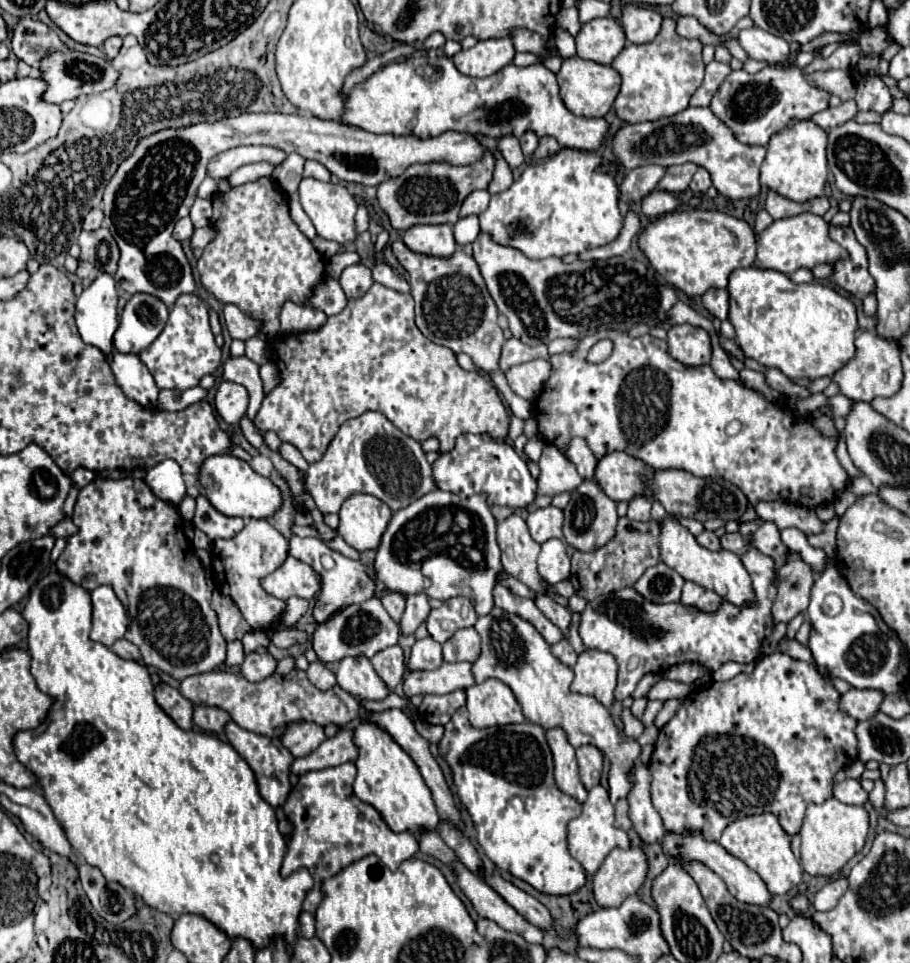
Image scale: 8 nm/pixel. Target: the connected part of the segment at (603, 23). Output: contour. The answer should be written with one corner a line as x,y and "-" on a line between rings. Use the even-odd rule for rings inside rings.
612,17
592,19
590,23
584,23
576,35
578,57
602,65
610,65
624,47
626,35
622,31
622,25

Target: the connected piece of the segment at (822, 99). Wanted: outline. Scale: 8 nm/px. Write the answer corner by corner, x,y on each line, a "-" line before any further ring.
796,65
790,67
766,67
760,73
746,73
744,69
732,71
718,93
714,95
710,109
734,131
734,135
748,145
766,145
770,135
776,135
790,123
790,119
810,119
812,115
828,107
830,93
810,85

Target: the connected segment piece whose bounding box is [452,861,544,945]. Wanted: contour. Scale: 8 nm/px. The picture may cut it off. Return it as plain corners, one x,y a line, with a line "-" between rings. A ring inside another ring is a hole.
456,861
452,867
454,867
454,875
456,875
460,889
472,901
472,905
480,917
498,923
498,927
502,927
506,931
522,935
528,943
542,945
544,931
540,927
526,923
526,919
522,919
522,915
518,915
518,911
514,911
514,907
510,907
492,887
488,887
478,875
468,871
460,861

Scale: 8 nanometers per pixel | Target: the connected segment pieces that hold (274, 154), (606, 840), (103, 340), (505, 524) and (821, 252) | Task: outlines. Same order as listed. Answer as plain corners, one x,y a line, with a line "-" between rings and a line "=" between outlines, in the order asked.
250,145
250,147
234,147
234,149
228,149
228,151
220,153
218,161
210,167
212,177
220,179
218,181
218,191
220,193
230,191
230,185
224,177
228,177
238,167
242,167
246,163
256,163
256,161
268,161
268,163
278,165
278,163
284,161
284,151
272,149
272,147
254,147
254,145
=
596,785
588,791
588,799
582,805
582,815
568,823
568,851
570,855
584,867
588,875
594,875
598,867
604,863
606,855
614,849
628,849
630,841
626,831
612,825
614,823
614,807
608,799
608,791
602,785
=
100,273
80,295
76,303
76,327
84,343
98,347
110,357
110,351
114,351
112,339
118,329
118,293
108,273
=
512,513
498,523
498,545
502,551
504,571
520,579
524,585
544,593
546,587
540,585
540,575
536,569
540,545
530,537
526,521
520,513
=
808,211
802,215
774,221
768,229
758,233
758,261
764,269
776,269
790,275
800,267
814,269
816,265
824,263
832,265
838,259
846,259
846,249
830,239
830,225
822,217

